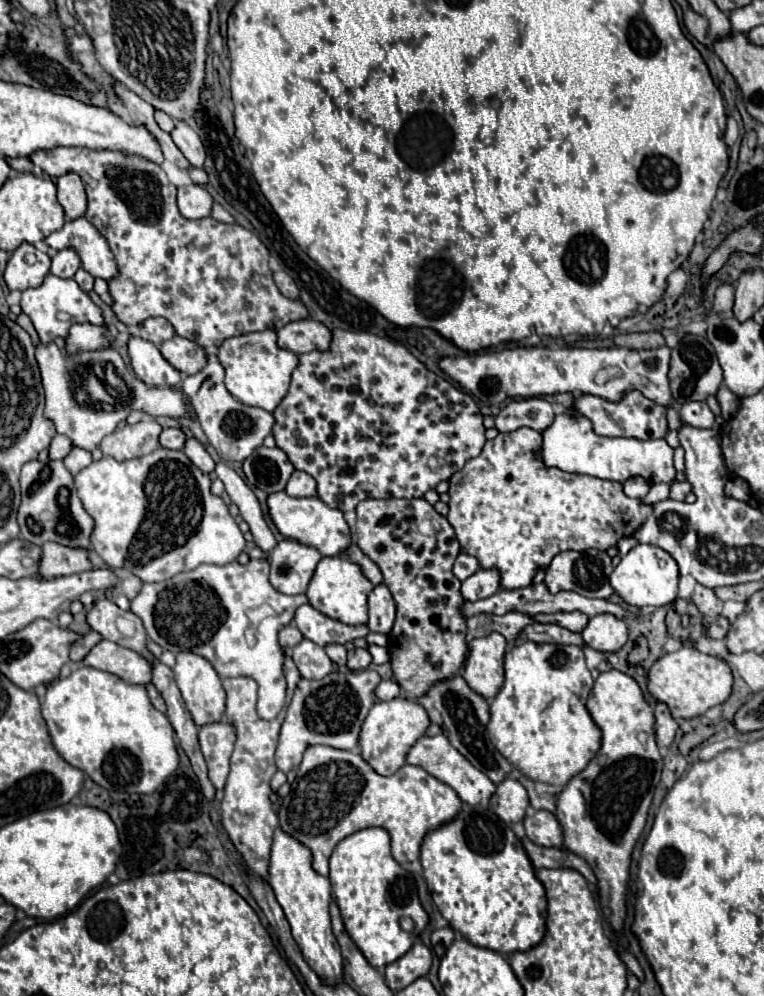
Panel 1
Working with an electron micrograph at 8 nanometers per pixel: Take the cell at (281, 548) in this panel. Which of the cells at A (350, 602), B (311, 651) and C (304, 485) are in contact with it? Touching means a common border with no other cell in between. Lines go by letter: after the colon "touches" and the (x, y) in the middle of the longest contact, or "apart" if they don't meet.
A: touches (313, 574)
B: apart
C: apart

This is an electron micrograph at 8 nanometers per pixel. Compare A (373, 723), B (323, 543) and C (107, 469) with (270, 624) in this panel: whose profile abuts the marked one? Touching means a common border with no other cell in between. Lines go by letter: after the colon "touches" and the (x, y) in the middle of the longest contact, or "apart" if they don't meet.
A: apart
B: apart
C: touches (190, 570)

